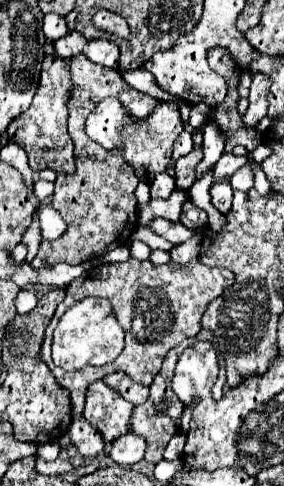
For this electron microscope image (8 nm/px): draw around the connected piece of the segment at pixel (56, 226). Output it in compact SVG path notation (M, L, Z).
M45 205L40 210L39 223L43 241L55 240L67 230L67 224L52 205Z

